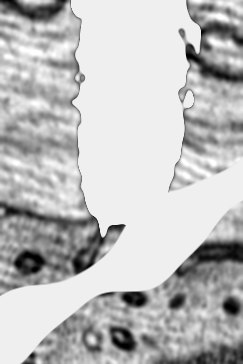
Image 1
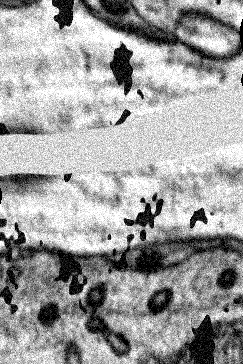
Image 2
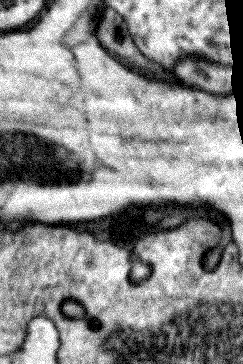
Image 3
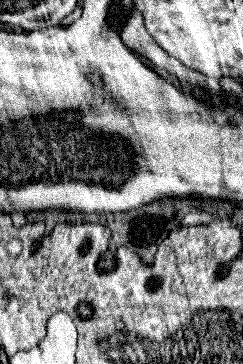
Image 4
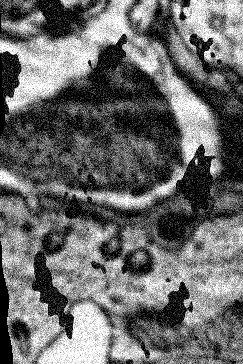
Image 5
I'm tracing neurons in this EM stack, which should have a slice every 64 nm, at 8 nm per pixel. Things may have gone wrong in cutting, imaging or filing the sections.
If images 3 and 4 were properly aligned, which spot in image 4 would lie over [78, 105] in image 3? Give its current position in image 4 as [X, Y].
[105, 101]

